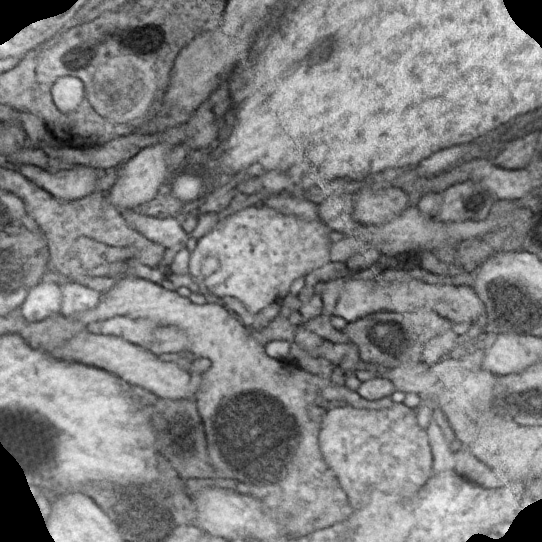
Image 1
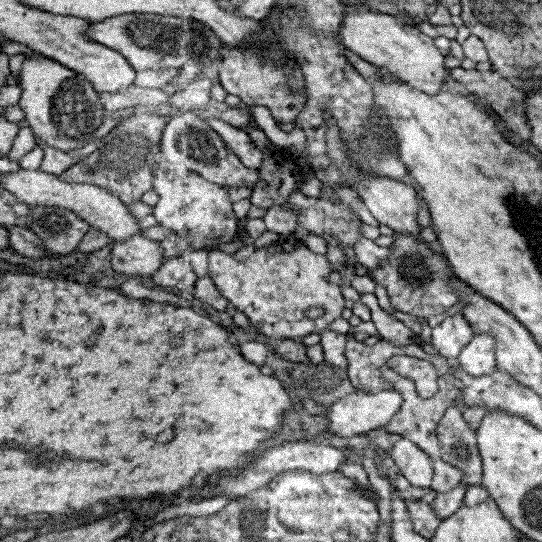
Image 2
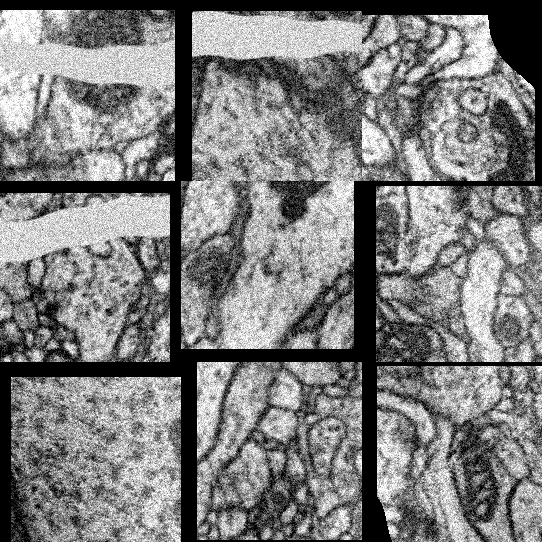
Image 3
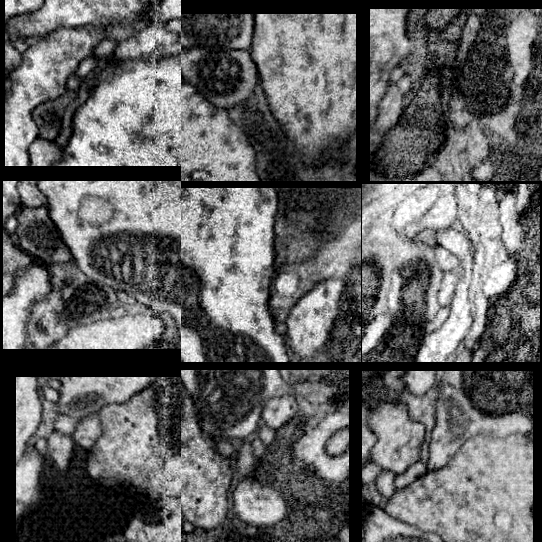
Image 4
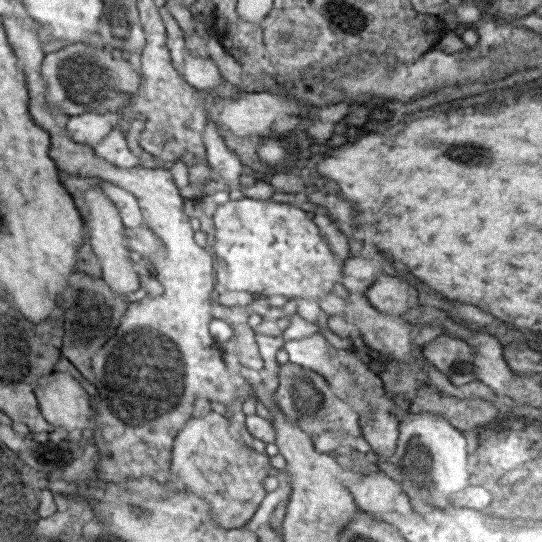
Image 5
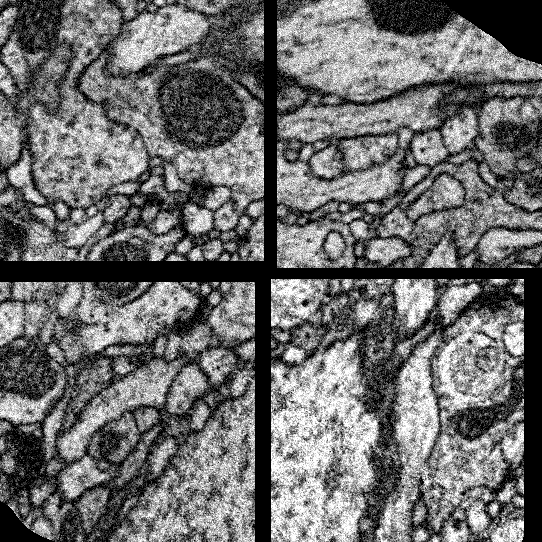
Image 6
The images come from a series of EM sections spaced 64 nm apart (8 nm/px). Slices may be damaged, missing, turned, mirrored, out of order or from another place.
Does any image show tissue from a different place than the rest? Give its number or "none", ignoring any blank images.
4

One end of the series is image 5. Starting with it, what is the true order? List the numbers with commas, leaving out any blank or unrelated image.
5, 1, 6, 3, 2

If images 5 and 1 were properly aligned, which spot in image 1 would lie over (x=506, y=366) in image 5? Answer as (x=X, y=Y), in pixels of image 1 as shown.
(x=504, y=171)

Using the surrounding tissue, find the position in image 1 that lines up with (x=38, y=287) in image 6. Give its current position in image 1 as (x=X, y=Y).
(x=464, y=370)

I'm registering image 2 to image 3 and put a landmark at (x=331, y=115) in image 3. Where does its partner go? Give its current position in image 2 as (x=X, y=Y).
(x=181, y=482)

